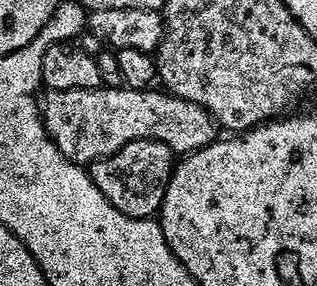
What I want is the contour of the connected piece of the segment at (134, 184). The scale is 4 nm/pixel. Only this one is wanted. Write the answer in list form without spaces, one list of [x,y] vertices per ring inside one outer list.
[[[145,139],[132,142],[120,153],[93,164],[90,172],[93,182],[120,213],[133,219],[148,219],[161,210],[175,166],[174,151],[163,142]]]

